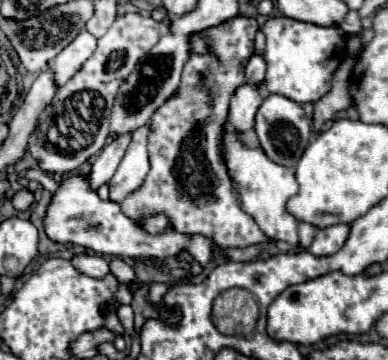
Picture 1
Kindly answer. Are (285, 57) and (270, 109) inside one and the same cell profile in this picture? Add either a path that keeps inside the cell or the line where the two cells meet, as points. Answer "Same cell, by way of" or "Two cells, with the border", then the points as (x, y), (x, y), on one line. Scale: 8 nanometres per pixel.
Two cells, with the border (267, 94), (282, 95), (283, 97), (287, 97), (287, 99), (291, 99), (291, 101), (295, 101), (295, 103), (302, 104)

